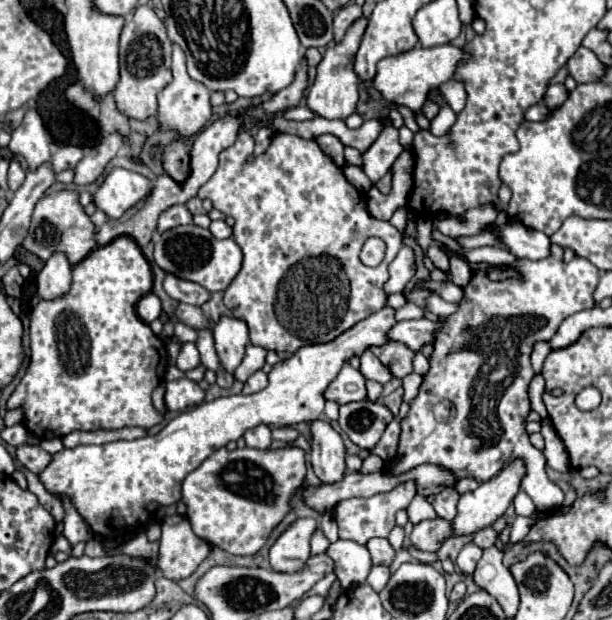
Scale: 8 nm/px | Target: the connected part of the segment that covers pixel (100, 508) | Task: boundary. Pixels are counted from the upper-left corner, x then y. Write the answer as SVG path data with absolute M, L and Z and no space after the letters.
M384 306L382 310L374 312L366 320L358 322L354 328L340 334L336 340L300 348L296 354L292 354L284 362L274 364L268 374L268 386L264 390L250 394L250 396L236 394L236 396L226 396L226 398L218 398L212 402L204 402L204 404L190 408L190 410L178 414L176 418L172 418L156 436L142 436L132 442L120 440L120 442L110 442L110 444L100 444L100 446L80 444L70 450L60 450L58 454L54 454L50 466L40 474L40 480L46 486L46 490L52 492L54 496L60 496L60 494L70 496L70 500L78 508L78 514L88 522L88 526L92 528L92 532L96 536L102 536L108 540L118 538L130 526L146 524L160 506L176 504L180 500L180 490L182 490L180 484L186 478L186 474L196 470L212 452L226 446L230 440L238 440L246 430L260 426L260 424L294 426L300 422L312 422L312 420L320 418L324 412L324 402L326 402L324 390L336 378L342 364L346 360L350 360L354 354L360 356L370 346L386 344L388 342L386 332L394 324L396 324L394 308Z

